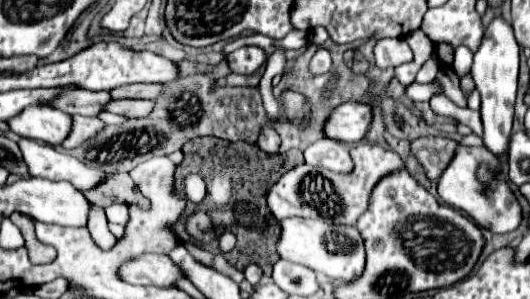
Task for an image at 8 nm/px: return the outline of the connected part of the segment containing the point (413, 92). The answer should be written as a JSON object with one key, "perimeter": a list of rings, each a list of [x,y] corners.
{"perimeter":[[[435,80],[429,82],[429,84],[411,84],[407,86],[407,96],[413,100],[413,102],[427,102],[433,94],[441,94],[441,84],[437,84]]]}

